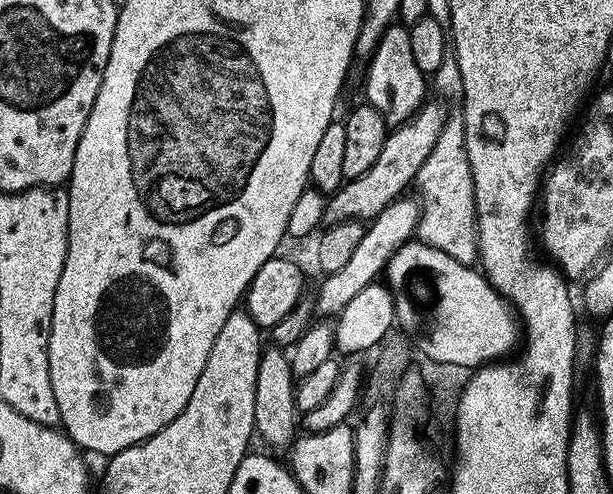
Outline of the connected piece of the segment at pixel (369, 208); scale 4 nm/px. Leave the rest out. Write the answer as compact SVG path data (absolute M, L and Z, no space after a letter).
M432 104L426 105L412 119L411 127L413 130L405 130L409 128L397 128L397 130L386 137L379 160L375 160L375 164L371 164L371 168L367 172L363 172L363 176L348 179L344 185L340 186L325 203L325 218L330 223L342 223L350 220L372 220L378 214L385 213L386 208L402 197L401 194L405 190L405 185L412 183L420 166L427 160L428 154L432 150L432 146L439 136L441 124L443 121L442 111L437 111Z

